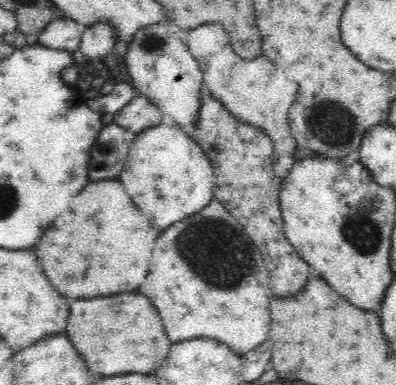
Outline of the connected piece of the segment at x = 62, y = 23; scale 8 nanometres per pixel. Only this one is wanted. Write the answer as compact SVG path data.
M68 17L55 19L48 24L44 33L39 36L39 42L44 47L65 50L71 53L76 52L80 48L82 35L86 28L86 26Z

